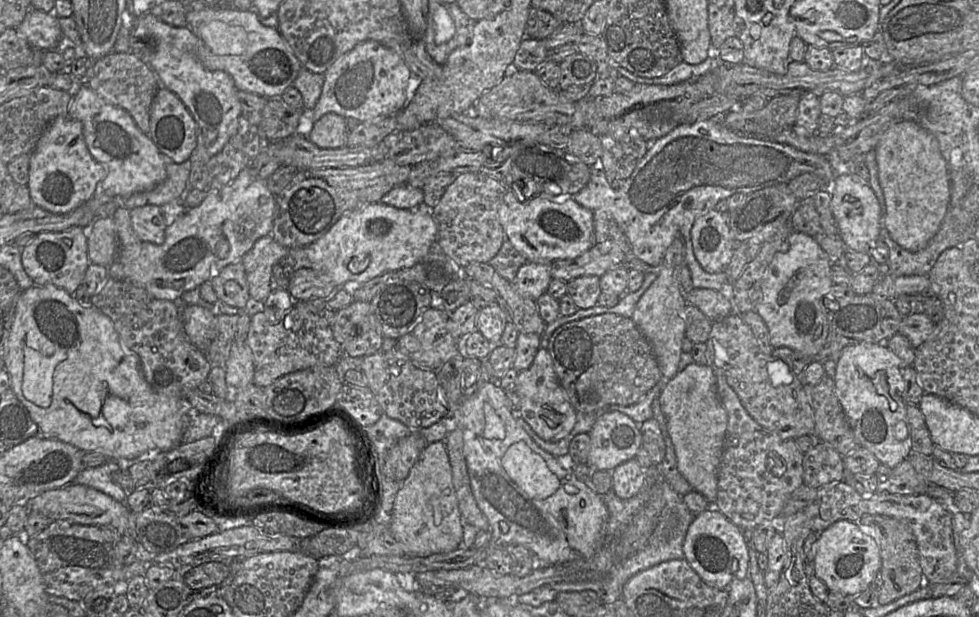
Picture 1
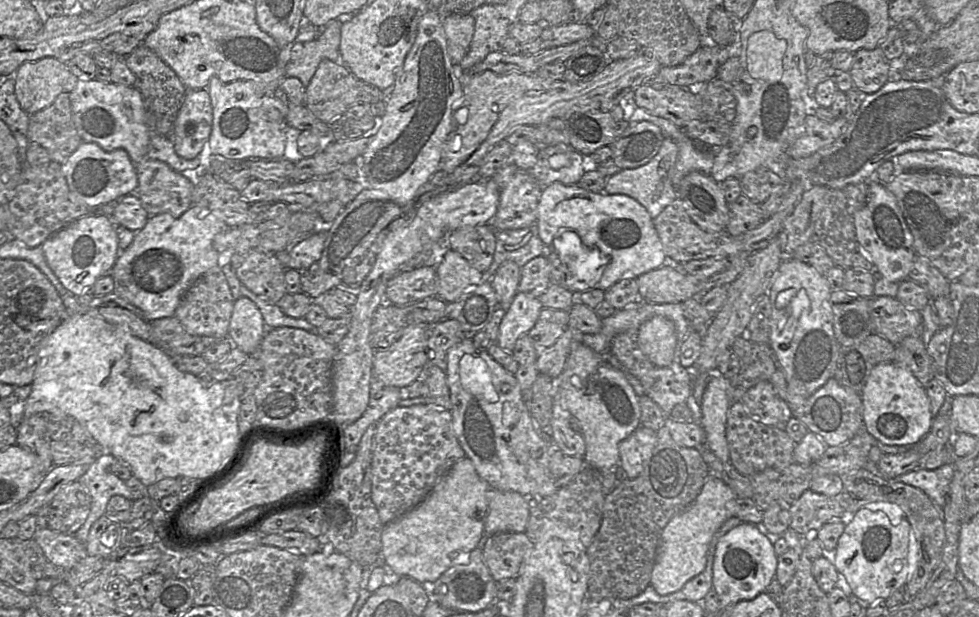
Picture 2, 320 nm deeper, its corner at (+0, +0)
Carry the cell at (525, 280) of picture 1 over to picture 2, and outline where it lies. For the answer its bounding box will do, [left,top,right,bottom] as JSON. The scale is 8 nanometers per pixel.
[497,292,542,352]

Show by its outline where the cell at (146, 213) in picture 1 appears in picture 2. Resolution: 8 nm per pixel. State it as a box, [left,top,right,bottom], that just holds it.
[112,193,149,233]

